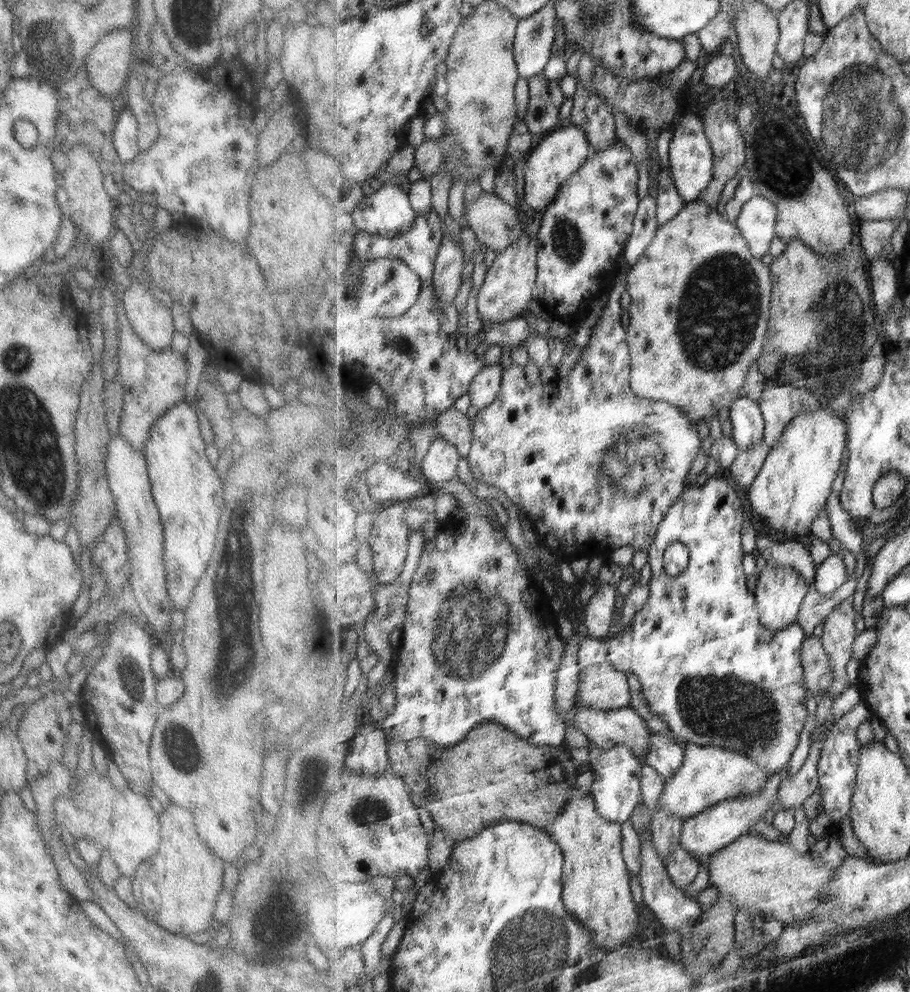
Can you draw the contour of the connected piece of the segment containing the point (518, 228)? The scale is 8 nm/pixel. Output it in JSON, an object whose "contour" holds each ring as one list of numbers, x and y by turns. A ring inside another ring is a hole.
{"contour":[[496,192,480,194,465,206,465,217,481,247,489,247,496,255,505,252,525,234,522,214]]}

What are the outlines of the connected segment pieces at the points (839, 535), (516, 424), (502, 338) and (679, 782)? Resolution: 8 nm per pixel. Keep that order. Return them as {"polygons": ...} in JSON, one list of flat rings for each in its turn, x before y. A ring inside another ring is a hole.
{"polygons":[[[839,470,837,478,833,482,833,488,831,488,831,496,827,498,825,509,827,514,829,514,829,520,831,520,831,534,833,534,833,538,841,544,843,549,849,550,855,556,854,575,858,581,866,560,864,551,860,546,863,539,862,533,858,530,853,518,841,506,840,493,844,488,845,478,846,473]],[[627,279,612,285,607,305,592,329,589,342,581,349,577,366,563,379,553,378,550,386,549,382,542,380,533,385,533,382,529,382,529,378,525,376,525,372,520,365,511,364,504,371,502,389,498,399,476,414,472,450,466,458,469,462,472,478,476,482,485,482,489,486,503,491,511,502,525,512,532,524,533,531,543,538,543,542,549,547,549,551,571,556,571,560,581,559,582,557,590,558,591,556,608,557,617,548,623,548,623,546,633,546,635,551,647,551,655,542,659,525,664,520,669,507,690,487,687,485,686,478,689,476,691,464,693,464,693,460,695,460,701,448,702,440,699,438,697,425,691,423,691,419,685,415,685,411,664,400,653,402,648,398,637,396,631,388,632,358,628,343,628,331,625,331,623,323,621,323,621,304,619,304,621,294,625,292,626,288]],[[478,312,481,322,483,322,482,331,478,334,479,338,485,336,486,343,497,344,502,348,517,348,517,346,527,345,530,336,532,335,531,326,525,320,525,316,516,317,513,320,505,322,489,323,487,320,482,320,480,312]],[[692,742,687,743,684,749,685,756,681,768,678,768,673,778,666,780,658,806,653,811,657,811,659,807,664,808,666,812,687,821,720,802,747,795,752,797,760,793,764,784,773,776,768,770,759,768,754,758,740,750,729,750,720,746,699,746]]]}

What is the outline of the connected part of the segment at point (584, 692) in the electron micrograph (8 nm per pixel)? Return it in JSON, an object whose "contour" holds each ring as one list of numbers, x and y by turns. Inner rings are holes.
{"contour":[[603,662,599,665,592,665,591,668,583,669,580,677,578,696,575,706,582,708,600,708,601,710,615,710,629,707,631,704,631,694,629,686,625,682,625,672,615,670,610,662]]}

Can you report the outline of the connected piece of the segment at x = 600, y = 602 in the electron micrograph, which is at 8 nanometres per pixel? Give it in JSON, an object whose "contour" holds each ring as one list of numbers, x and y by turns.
{"contour":[[604,583,599,585,589,604,584,606,583,614,573,617,584,633,603,639,611,632,615,612,619,611,615,600,617,595,617,586]]}

